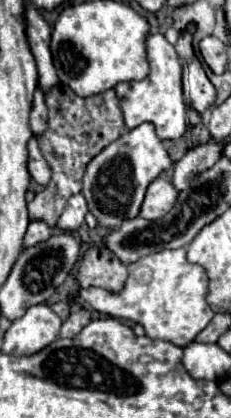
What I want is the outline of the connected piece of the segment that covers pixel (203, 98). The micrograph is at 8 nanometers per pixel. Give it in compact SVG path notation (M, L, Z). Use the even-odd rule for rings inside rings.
M189 24L183 32L179 32L179 40L175 44L175 50L183 62L183 90L187 102L197 112L205 112L215 102L215 88L209 82L199 58L193 52L193 34L195 24Z

